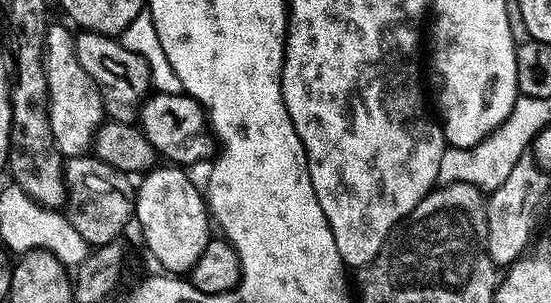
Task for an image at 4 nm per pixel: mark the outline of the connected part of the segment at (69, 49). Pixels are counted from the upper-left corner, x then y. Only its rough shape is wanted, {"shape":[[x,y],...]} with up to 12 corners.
{"shape":[[49,25],[48,119],[65,159],[87,155],[106,115],[73,31]]}

